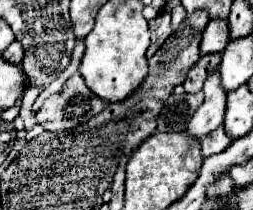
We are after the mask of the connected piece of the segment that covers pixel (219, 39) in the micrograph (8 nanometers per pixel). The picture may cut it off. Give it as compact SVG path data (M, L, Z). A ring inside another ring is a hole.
M212 19L202 35L202 53L222 53L228 43L228 19Z

